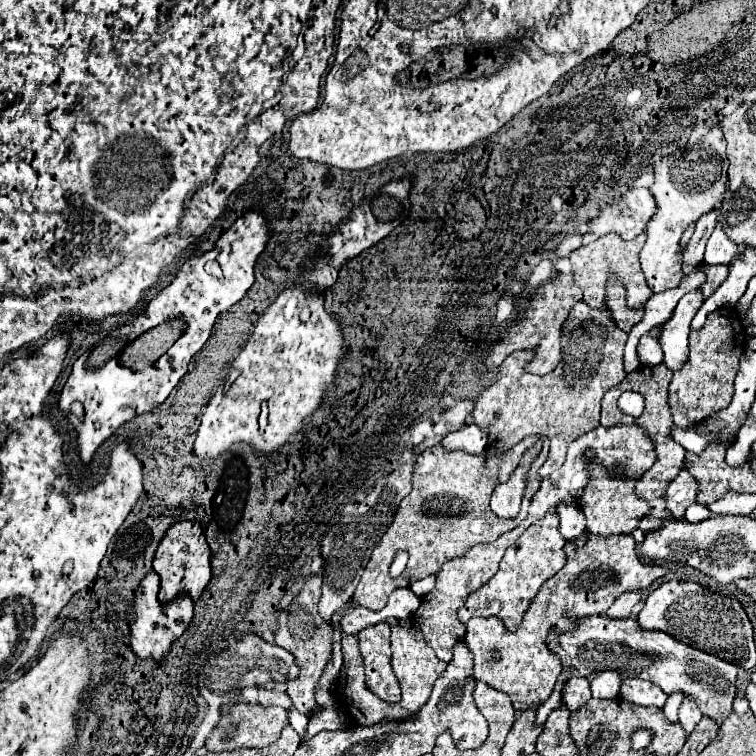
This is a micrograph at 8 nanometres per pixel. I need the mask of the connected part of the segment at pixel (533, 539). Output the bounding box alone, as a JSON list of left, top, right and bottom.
[457,509,567,631]

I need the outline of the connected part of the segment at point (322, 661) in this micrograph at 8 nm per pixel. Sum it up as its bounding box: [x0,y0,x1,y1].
[273,575,333,717]

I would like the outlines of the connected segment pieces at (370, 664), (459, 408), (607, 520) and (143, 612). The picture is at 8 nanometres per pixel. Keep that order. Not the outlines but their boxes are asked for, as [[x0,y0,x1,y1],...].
[[357,621,401,703],[441,399,473,431],[579,449,649,537],[131,571,193,661]]

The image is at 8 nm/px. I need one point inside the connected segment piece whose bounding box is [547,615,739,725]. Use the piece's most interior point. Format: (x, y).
(599, 644)

